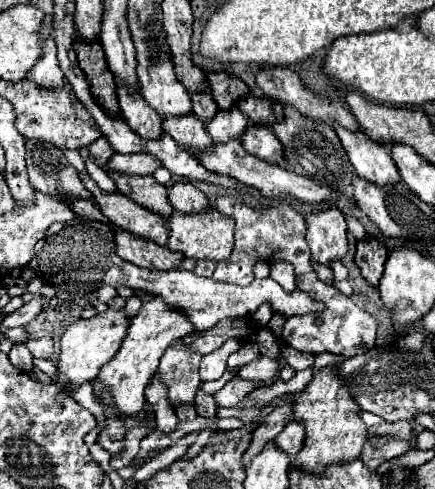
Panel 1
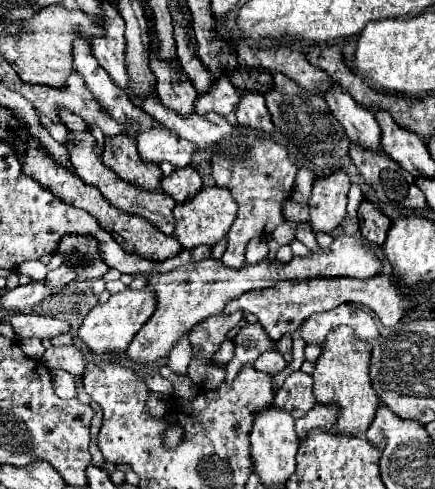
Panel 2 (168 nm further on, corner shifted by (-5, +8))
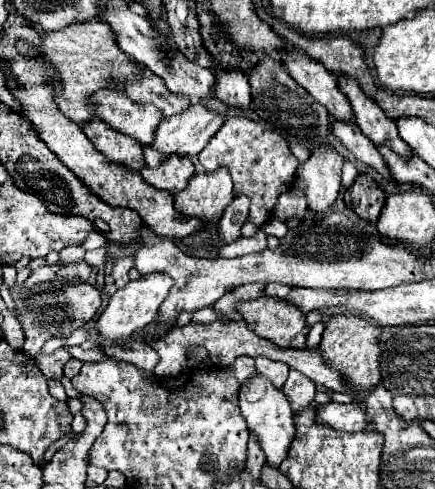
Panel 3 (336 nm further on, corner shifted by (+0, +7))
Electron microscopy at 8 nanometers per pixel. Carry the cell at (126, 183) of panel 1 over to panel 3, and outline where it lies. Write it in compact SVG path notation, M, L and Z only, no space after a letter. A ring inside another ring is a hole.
M95 117L89 121L89 125L83 131L89 137L89 141L97 147L97 151L101 151L109 161L121 163L125 169L137 173L145 169L143 147L133 137L113 131L109 125L105 125Z

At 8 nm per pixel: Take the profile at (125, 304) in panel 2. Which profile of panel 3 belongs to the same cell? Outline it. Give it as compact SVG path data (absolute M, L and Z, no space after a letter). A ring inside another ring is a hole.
M151 273L151 275L145 275L137 281L129 281L123 289L117 289L109 297L105 311L95 321L95 329L99 331L99 335L113 339L113 341L123 339L123 337L131 337L135 331L141 331L145 325L149 325L155 319L157 309L163 303L163 299L167 297L171 287L173 287L173 279L165 277L161 273Z

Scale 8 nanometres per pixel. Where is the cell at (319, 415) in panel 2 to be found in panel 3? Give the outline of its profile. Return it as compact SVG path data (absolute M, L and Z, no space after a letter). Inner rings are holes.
M325 403L315 407L315 421L337 431L363 431L367 427L365 409L357 403Z

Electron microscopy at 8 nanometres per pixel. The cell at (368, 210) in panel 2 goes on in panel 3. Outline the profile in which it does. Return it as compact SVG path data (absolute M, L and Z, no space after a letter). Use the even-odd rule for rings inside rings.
M359 175L343 195L343 201L349 209L353 209L361 219L369 223L377 223L381 209L385 207L385 193L369 179L367 175Z

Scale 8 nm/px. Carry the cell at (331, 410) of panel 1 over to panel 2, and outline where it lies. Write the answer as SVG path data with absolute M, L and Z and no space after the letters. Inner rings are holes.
M346 326L334 328L324 342L322 354L316 362L316 370L312 376L314 394L320 404L330 404L330 402L342 400L340 418L338 418L338 426L336 426L338 432L344 432L344 434L366 432L366 428L370 426L370 422L376 414L380 400L372 388L372 380L370 380L370 352L372 352L372 346L358 340L358 336L354 336L354 330L346 328Z

